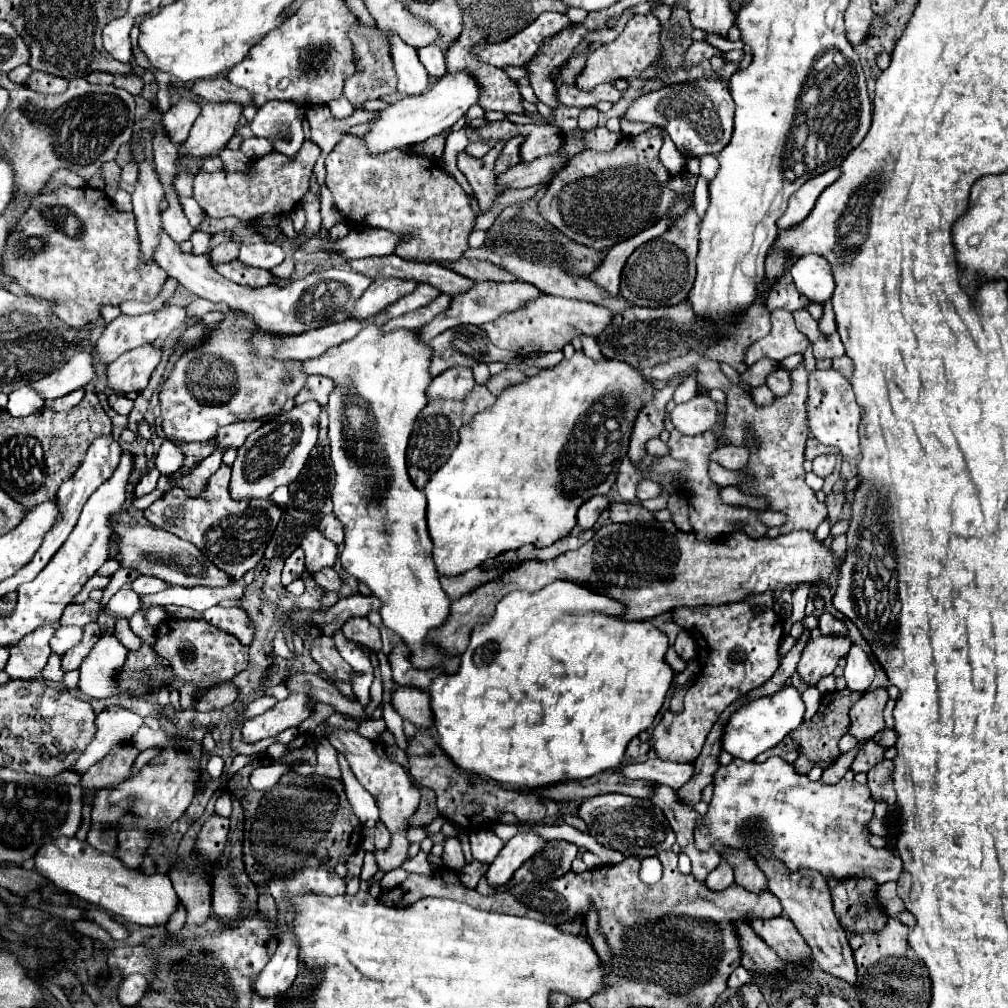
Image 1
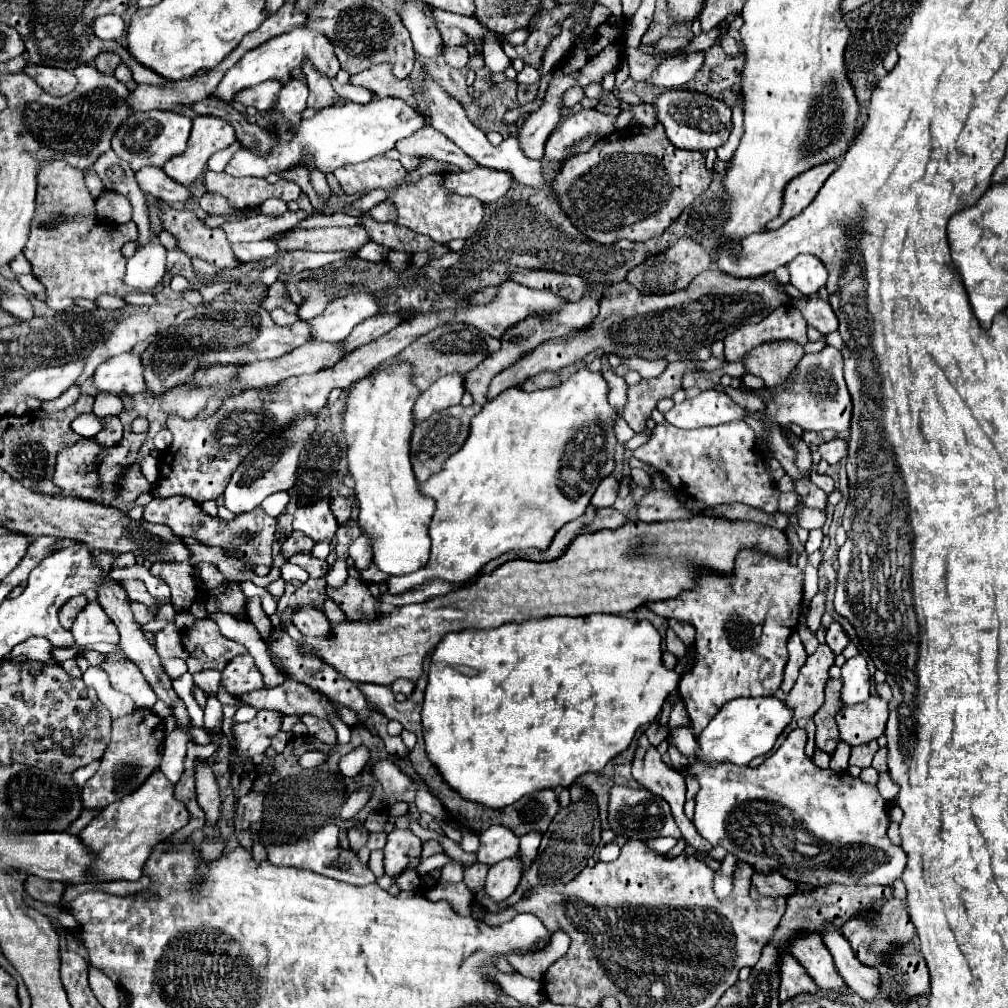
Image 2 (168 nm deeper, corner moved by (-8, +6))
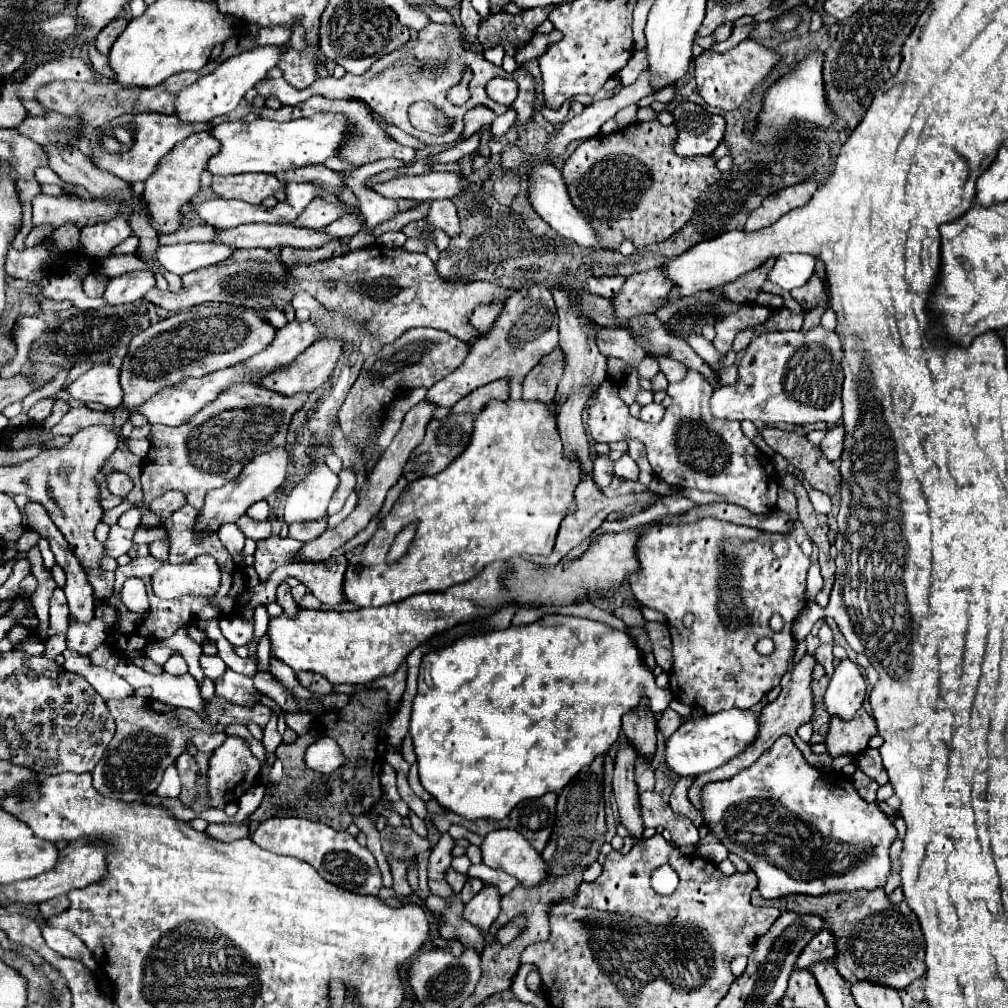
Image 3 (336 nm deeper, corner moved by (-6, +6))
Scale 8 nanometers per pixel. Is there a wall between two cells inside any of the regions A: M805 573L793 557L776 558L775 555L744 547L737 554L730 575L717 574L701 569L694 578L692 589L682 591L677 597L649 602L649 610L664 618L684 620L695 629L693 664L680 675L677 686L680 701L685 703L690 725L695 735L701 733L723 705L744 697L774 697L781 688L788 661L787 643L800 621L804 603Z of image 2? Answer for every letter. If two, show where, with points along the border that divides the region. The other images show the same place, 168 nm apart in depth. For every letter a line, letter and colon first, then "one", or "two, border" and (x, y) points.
A: one

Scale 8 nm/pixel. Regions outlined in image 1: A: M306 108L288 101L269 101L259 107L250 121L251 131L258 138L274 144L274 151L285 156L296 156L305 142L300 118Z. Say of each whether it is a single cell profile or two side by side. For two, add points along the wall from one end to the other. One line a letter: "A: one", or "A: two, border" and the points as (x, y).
A: one

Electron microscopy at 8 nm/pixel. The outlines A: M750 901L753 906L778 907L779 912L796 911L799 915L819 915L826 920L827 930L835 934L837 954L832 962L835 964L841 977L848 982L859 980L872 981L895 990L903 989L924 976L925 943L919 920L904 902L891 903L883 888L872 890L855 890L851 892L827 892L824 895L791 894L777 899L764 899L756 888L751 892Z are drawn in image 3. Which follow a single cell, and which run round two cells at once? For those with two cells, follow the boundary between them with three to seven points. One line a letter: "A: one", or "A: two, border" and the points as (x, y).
A: one

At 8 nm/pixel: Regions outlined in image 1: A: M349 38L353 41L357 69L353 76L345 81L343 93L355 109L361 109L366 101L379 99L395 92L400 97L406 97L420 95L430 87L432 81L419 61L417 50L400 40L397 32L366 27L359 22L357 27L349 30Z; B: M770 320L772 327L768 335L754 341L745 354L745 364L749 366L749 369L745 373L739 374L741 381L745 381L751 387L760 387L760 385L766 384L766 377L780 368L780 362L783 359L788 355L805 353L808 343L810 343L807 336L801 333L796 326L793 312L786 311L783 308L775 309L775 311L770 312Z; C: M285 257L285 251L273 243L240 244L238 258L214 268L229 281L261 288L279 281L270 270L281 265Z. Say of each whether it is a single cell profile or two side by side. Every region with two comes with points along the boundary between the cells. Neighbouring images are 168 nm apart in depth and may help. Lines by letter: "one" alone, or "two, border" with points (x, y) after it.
A: two, border (382, 30), (383, 35), (387, 39), (389, 54), (393, 62), (396, 91)
B: two, border (779, 362), (763, 357), (749, 366)
C: two, border (237, 258), (249, 266), (267, 268), (269, 270)

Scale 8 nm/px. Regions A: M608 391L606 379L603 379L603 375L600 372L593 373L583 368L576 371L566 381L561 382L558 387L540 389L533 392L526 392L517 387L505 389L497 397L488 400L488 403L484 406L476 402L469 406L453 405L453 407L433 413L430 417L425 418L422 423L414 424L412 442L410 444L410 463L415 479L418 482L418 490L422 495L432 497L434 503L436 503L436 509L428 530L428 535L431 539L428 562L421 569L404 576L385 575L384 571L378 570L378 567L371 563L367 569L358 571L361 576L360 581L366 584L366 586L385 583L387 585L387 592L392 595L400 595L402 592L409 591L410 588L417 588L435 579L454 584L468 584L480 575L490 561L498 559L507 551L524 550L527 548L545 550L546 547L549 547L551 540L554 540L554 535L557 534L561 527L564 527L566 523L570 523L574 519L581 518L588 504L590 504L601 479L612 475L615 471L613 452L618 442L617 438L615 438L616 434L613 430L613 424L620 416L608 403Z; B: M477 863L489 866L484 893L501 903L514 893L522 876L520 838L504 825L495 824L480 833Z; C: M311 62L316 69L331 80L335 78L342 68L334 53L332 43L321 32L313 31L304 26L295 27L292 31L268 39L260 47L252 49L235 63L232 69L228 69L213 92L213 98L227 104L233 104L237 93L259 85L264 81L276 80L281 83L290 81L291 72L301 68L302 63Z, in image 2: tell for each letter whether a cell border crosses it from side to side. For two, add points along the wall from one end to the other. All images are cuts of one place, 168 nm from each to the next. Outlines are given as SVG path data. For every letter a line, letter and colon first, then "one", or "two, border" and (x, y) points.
A: two, border (482, 406), (471, 418), (468, 436), (460, 448), (443, 464), (440, 470), (418, 484)
B: two, border (519, 855), (503, 859), (489, 866)
C: one

